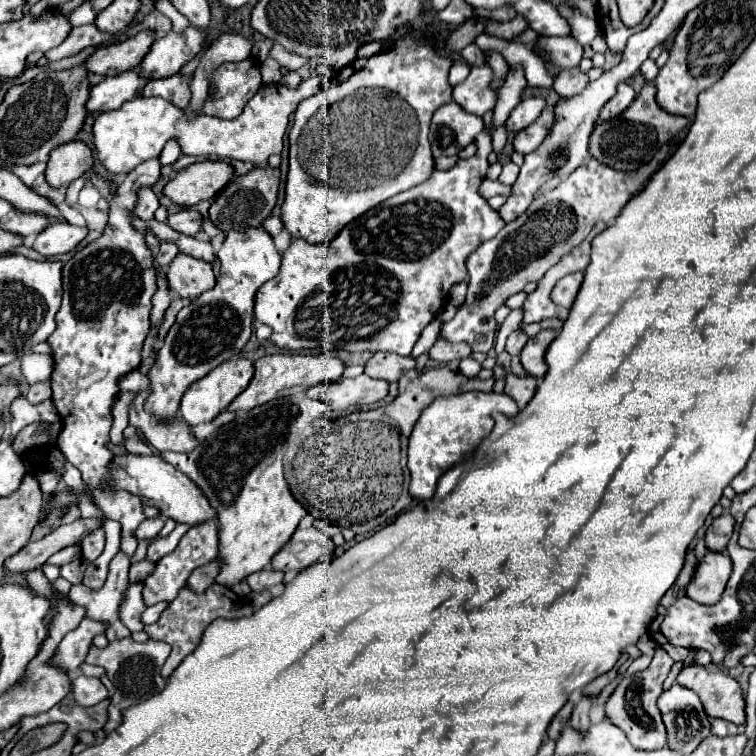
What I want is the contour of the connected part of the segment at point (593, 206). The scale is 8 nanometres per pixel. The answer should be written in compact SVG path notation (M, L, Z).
M655 156L649 164L645 164L645 168L633 172L633 176L625 176L623 172L613 172L611 168L605 168L605 164L591 160L587 166L579 166L557 188L535 198L527 208L527 214L505 224L495 238L471 252L467 260L467 300L457 308L457 314L441 326L439 338L447 342L467 342L473 352L489 352L497 326L493 312L505 304L509 296L521 292L527 282L539 282L553 264L585 240L595 222L609 222L615 218L627 200L645 188L647 180L661 164L663 156Z

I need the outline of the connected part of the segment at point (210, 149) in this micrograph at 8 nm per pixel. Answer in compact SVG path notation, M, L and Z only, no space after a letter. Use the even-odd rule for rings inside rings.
M321 76L307 78L299 88L287 88L283 84L263 84L257 94L247 102L243 114L233 120L217 116L199 116L189 120L181 108L163 98L137 96L125 102L119 110L103 112L93 124L93 144L99 162L111 172L131 172L137 164L159 156L169 138L177 138L181 154L190 156L215 156L229 160L243 160L255 166L265 166L271 154L281 154L283 134L289 124L289 116L295 112L303 98L309 98L321 90Z

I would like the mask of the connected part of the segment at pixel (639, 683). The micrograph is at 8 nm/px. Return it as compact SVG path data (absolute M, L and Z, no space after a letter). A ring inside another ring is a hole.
M657 644L655 656L653 656L649 668L619 680L615 692L609 696L609 700L605 704L605 714L607 714L609 722L615 724L617 728L621 728L637 750L661 750L667 746L665 744L665 726L661 722L657 698L663 692L663 682L665 682L671 666L673 666L673 658Z

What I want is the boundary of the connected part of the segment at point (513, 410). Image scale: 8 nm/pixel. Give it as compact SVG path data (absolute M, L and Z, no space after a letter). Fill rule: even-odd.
M467 392L461 396L441 396L441 400L435 400L429 408L425 408L413 428L413 436L409 438L409 494L415 500L429 500L435 494L439 476L473 454L481 440L491 434L495 426L493 414L505 414L513 418L517 412L519 408L513 404L513 398L495 392Z

